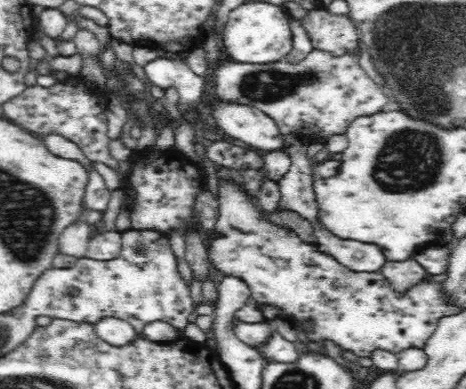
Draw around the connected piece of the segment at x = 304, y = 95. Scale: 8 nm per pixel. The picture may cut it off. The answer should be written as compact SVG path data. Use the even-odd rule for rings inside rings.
M313 49L297 64L281 60L269 65L223 61L215 67L217 100L235 104L253 104L277 122L281 134L297 134L301 140L324 142L331 134L343 134L350 122L361 115L383 111L389 98L361 70L360 57L333 57Z

